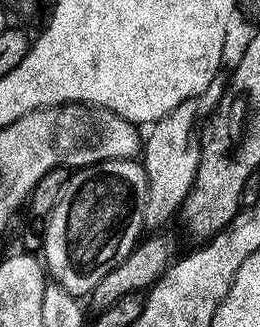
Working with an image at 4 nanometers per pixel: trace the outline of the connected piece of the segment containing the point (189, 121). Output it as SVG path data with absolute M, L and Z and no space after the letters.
M220 79L213 80L207 90L187 98L175 110L168 112L162 120L148 129L143 140L143 167L147 174L147 198L143 206L143 225L149 230L161 230L169 219L181 211L181 204L195 180L201 161L199 125L217 109L225 85Z

